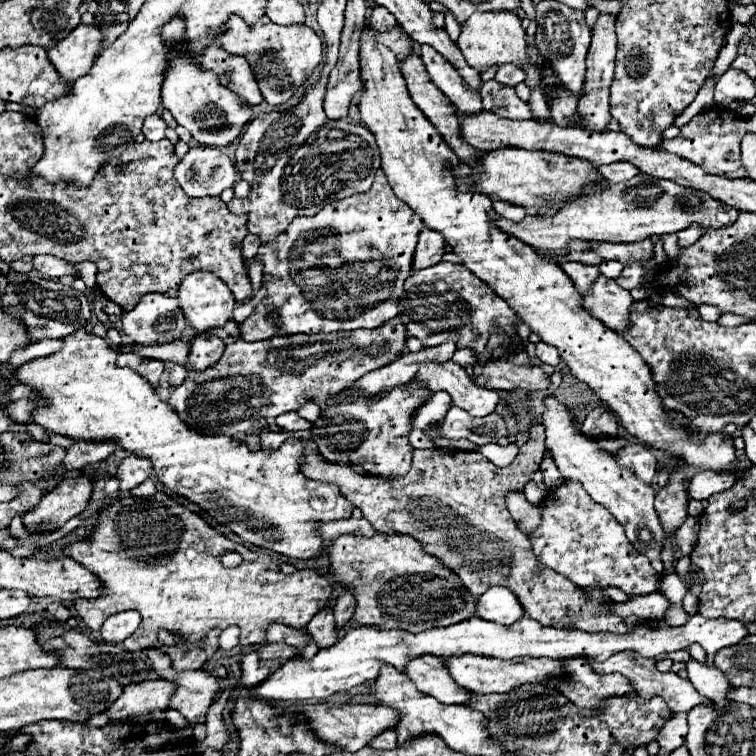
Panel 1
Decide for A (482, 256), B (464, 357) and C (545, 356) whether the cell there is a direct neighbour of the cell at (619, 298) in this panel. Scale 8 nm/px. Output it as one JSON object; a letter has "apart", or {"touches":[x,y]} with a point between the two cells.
{"A":{"touches":[598,318]},"B":"apart","C":"apart"}

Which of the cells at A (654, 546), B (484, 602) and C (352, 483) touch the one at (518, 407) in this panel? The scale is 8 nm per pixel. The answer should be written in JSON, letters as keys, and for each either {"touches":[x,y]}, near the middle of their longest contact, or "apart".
{"A":{"touches":[544,407]},"B":"apart","C":{"touches":[533,426]}}

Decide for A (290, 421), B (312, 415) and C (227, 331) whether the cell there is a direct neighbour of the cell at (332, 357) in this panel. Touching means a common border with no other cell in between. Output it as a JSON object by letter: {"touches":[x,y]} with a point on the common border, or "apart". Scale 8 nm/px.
{"A":{"touches":[286,412]},"B":{"touches":[310,402]},"C":{"touches":[233,341]}}

